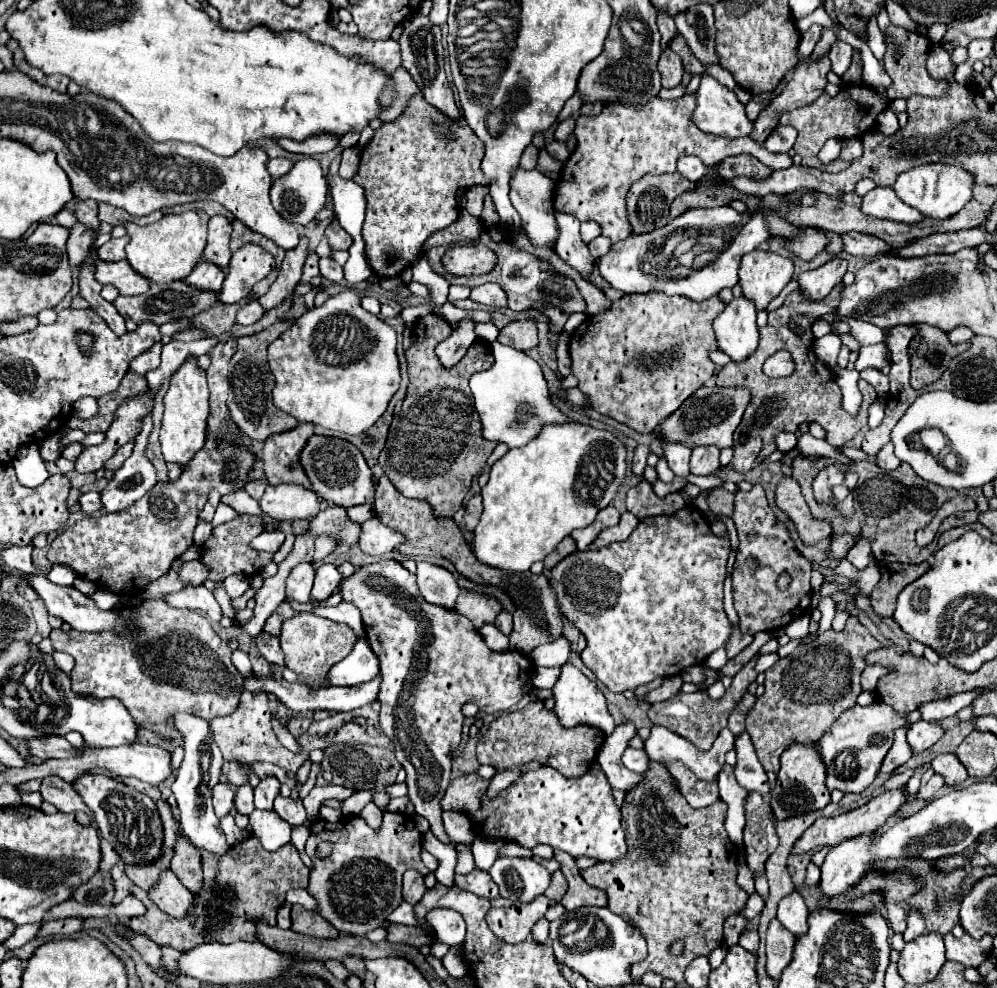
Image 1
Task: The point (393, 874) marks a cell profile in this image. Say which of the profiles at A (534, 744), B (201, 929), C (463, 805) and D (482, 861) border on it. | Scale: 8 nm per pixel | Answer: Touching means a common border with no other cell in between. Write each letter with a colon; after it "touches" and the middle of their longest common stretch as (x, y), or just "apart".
A: apart
B: touches (308, 879)
C: apart
D: apart

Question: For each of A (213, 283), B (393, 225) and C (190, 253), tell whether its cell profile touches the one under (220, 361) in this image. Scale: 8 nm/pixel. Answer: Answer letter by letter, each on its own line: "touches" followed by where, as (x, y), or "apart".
A: apart
B: apart
C: apart

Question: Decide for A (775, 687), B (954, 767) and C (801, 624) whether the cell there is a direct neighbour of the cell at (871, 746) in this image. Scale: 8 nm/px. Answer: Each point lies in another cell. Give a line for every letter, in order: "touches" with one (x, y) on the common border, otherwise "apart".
A: touches (834, 721)
B: apart
C: apart

